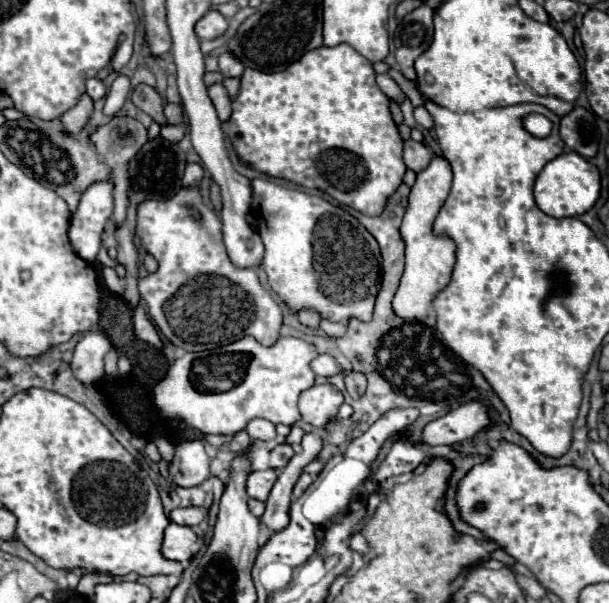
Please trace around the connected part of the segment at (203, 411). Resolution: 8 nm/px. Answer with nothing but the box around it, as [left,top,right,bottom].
[154,337,316,435]

